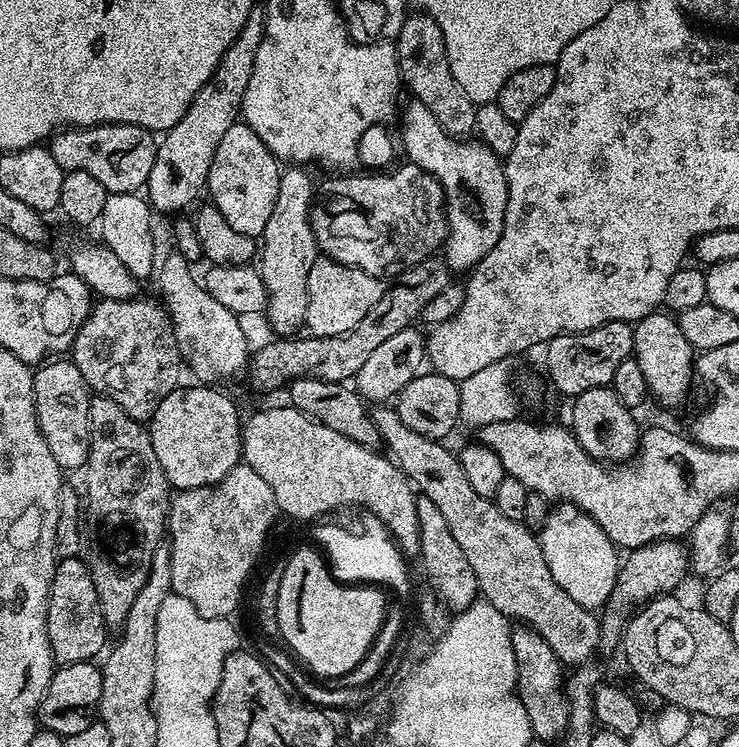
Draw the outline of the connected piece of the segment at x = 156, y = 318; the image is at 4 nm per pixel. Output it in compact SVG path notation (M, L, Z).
M101 299L93 303L91 312L74 338L70 359L78 366L85 385L93 393L114 398L114 402L118 402L118 406L122 406L122 410L126 410L130 418L148 422L151 421L154 410L158 410L158 402L162 402L162 398L166 398L166 394L173 392L181 383L182 357L178 350L172 320L168 317L168 309L155 299L154 301L142 299Z

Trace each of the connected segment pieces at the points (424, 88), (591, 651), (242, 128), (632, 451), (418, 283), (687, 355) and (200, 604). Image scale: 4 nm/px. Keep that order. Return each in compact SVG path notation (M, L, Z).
M409 13L396 39L401 81L412 92L413 99L422 102L447 133L457 139L469 137L476 129L477 105L453 77L444 31L437 20L428 13L417 13Z
M380 404L371 409L370 415L379 432L381 443L403 470L404 475L411 480L413 487L421 495L428 497L438 510L442 510L442 518L446 518L446 526L450 526L450 534L454 534L458 546L462 546L462 554L466 554L466 562L474 566L480 596L488 600L490 606L494 606L494 610L508 617L509 621L523 622L527 627L534 629L547 642L550 650L554 650L561 664L577 666L591 661L598 652L597 637L600 622L597 613L578 605L569 594L566 594L565 590L562 590L562 587L558 586L543 557L537 533L521 521L506 518L506 514L498 510L498 506L491 497L478 494L467 481L466 472L462 469L459 457L454 452L451 453L445 447L445 443L426 438L425 435L411 430L398 418L395 407Z
M238 122L226 130L218 150L214 150L214 162L210 162L206 192L211 203L222 210L222 218L238 230L238 234L263 237L266 222L274 211L274 198L278 198L278 182L282 171L281 161L269 150L266 142L250 130L250 126Z
M611 387L586 390L586 394L578 394L571 401L572 424L570 431L575 434L576 441L595 460L601 462L628 462L636 455L642 435L641 425L636 425L633 409L625 406L614 394Z
M429 258L423 260L418 266L414 266L410 270L406 270L401 276L395 277L393 286L385 287L382 298L378 298L375 306L370 306L370 310L366 314L366 318L362 318L362 322L358 322L358 326L354 326L354 330L346 330L346 334L341 336L313 336L305 335L305 340L296 340L300 338L276 338L273 344L268 344L265 348L255 349L254 355L250 360L250 367L247 369L246 376L252 379L252 384L260 392L272 392L275 388L283 389L292 383L293 380L301 380L303 376L313 376L319 380L326 382L338 382L339 384L351 381L358 374L358 370L362 370L366 358L370 358L370 354L374 354L374 350L378 350L378 346L382 346L382 342L386 342L392 335L398 334L398 330L406 330L413 327L419 321L422 309L424 309L431 301L437 297L442 290L446 290L446 286L450 282L450 269L443 259Z
M657 310L646 318L635 321L636 347L634 358L642 366L642 375L646 377L646 386L653 397L657 396L668 408L676 408L688 396L688 387L694 381L694 350L690 342L676 325L675 319L663 311Z
M243 462L236 464L234 470L230 470L230 474L226 474L226 478L222 478L216 484L211 486L198 486L197 488L186 488L177 491L171 497L170 507L168 509L168 522L166 525L166 540L170 545L170 578L172 579L173 593L182 598L186 598L196 607L198 614L202 614L206 618L221 618L231 617L232 611L240 604L240 595L244 592L244 583L248 580L248 575L252 572L252 567L256 564L256 559L260 556L260 551L264 548L264 543L270 539L272 531L272 523L278 513L276 499L274 498L274 490L270 490L270 486L263 480L252 467Z

